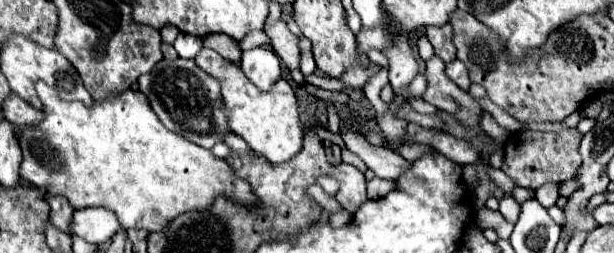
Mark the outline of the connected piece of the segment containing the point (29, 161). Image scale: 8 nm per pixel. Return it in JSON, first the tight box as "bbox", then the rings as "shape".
{"bbox":[19,81,255,231],"shape":[[[37,81],[35,89],[43,103],[41,111],[45,113],[45,119],[39,125],[23,127],[19,133],[19,145],[23,149],[19,175],[35,187],[45,187],[51,195],[65,197],[73,209],[107,207],[117,213],[119,223],[125,229],[145,227],[147,231],[159,231],[183,211],[209,207],[217,195],[227,195],[243,205],[255,205],[251,185],[243,179],[237,183],[237,175],[225,159],[217,159],[211,151],[169,131],[157,119],[141,91],[127,89],[103,101],[93,101],[93,105],[87,107],[77,101],[61,101],[53,87],[43,81]]]}

